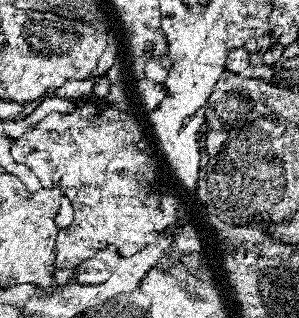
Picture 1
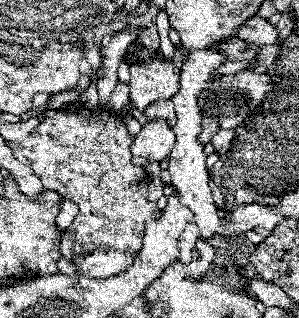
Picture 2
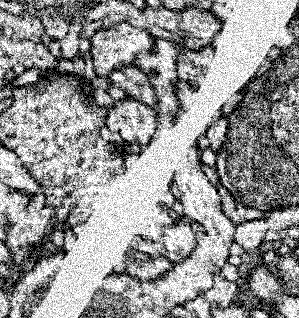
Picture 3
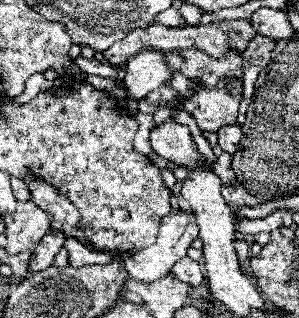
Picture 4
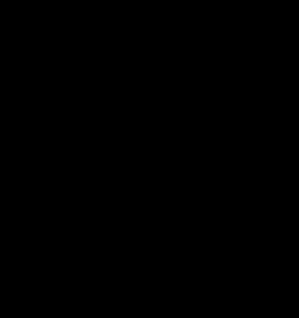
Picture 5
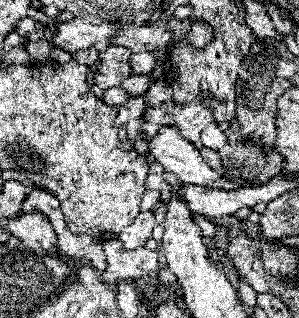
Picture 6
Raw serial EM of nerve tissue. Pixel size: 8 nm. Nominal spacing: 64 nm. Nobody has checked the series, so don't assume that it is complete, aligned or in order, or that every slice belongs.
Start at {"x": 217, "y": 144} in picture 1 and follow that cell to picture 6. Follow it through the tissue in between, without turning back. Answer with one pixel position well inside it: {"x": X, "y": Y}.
{"x": 211, "y": 136}

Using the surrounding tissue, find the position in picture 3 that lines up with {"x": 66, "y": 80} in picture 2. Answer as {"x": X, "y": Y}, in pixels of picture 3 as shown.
{"x": 39, "y": 53}

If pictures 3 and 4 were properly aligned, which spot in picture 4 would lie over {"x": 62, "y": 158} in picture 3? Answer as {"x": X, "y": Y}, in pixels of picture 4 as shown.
{"x": 91, "y": 171}

